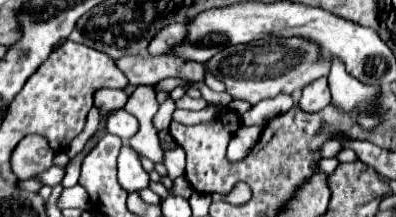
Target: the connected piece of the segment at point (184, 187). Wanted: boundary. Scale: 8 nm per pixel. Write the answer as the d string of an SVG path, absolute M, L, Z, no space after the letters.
M177 178L177 180L173 182L173 194L179 194L179 196L183 196L183 198L189 198L193 192L195 192L193 186L191 186L185 178Z

